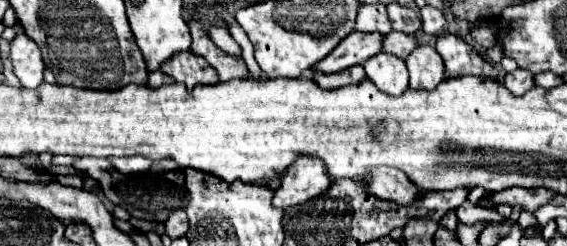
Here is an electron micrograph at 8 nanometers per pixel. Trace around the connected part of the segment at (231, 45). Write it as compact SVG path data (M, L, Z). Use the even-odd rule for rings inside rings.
M211 29L211 39L217 47L221 47L225 53L241 55L241 47L235 43L235 39L229 35L227 29Z

